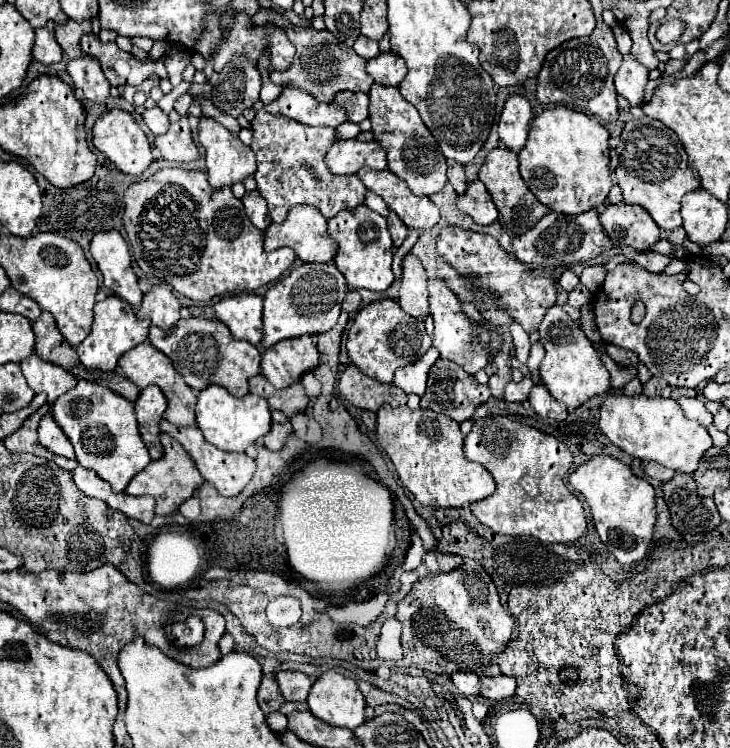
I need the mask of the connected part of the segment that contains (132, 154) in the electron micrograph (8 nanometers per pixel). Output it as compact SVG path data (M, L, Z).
M111 108L107 110L105 114L101 114L97 120L95 120L95 126L93 126L93 146L103 152L121 172L125 174L143 174L153 156L151 156L151 146L149 146L149 140L145 136L145 132L137 126L137 122L133 120L133 116L125 110L119 110L119 108Z

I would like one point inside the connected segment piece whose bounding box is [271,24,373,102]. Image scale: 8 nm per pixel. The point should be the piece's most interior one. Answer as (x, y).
(323, 67)

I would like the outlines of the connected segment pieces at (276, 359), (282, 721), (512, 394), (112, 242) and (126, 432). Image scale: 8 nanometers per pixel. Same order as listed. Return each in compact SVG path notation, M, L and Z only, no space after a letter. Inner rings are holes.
M311 336L283 340L261 354L261 372L279 390L297 382L303 372L319 364L319 352Z
M273 712L267 716L267 724L271 730L277 730L277 732L285 732L287 730L287 716L281 714L281 712Z
M527 376L521 382L509 382L505 386L505 400L507 402L523 402L529 396L531 388L533 388L533 382Z
M117 230L95 234L91 240L91 256L103 274L103 284L131 306L139 306L143 292L131 268L131 254L123 236Z
M79 380L75 388L59 396L59 400L51 406L51 412L59 428L71 440L77 462L95 470L99 478L111 484L113 492L123 492L129 480L151 462L151 456L139 434L133 404L121 394L95 382Z

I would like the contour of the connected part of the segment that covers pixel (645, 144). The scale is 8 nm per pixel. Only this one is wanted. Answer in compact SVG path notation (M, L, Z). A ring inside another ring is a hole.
M645 118L643 122L625 122L615 154L619 160L615 176L623 190L623 202L643 206L663 230L681 226L679 202L683 194L697 190L701 184L697 174L687 166L687 154L677 134L651 118Z

